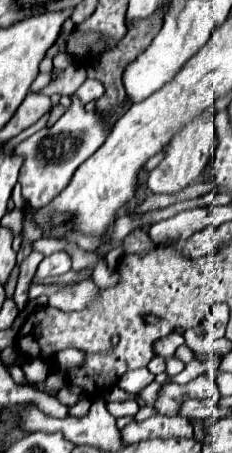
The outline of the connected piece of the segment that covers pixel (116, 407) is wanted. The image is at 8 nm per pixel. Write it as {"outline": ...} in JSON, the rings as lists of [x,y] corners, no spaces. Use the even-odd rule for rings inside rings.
{"outline":[[[126,400],[122,402],[107,402],[107,410],[113,418],[121,418],[124,416],[134,416],[140,406],[135,400]]]}

